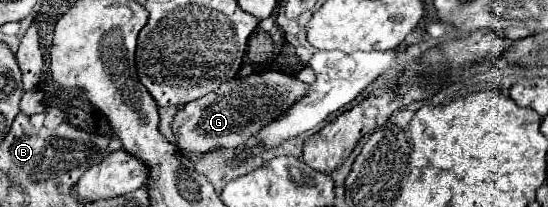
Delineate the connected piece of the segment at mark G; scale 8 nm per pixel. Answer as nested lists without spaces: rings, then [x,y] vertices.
[[[275,70],[229,80],[221,84],[219,90],[185,104],[175,114],[171,130],[175,136],[175,146],[179,150],[179,156],[183,158],[183,154],[201,154],[205,150],[215,150],[215,148],[243,146],[249,138],[257,136],[263,126],[277,120],[285,110],[289,110],[293,102],[299,102],[307,92],[309,84],[297,80],[291,74]]]

